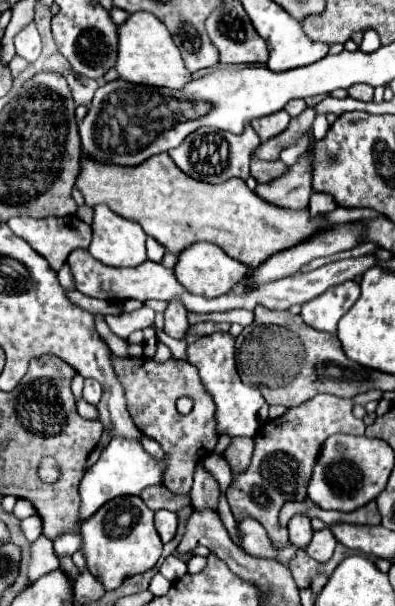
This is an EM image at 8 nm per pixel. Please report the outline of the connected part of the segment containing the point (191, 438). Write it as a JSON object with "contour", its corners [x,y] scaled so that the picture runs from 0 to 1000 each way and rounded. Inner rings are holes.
{"contour":[[[281,586],[286,612],[296,625],[311,635],[316,658],[322,658],[322,678],[357,708],[362,718],[392,724],[423,754],[423,774],[418,774],[418,794],[413,800],[448,817],[478,817],[489,800],[489,774],[499,761],[519,751],[529,751],[549,734],[549,711],[539,701],[539,682],[544,668],[529,649],[509,642],[509,625],[499,622],[499,609],[468,596],[428,592],[418,599],[397,599],[372,589],[296,589]],[[453,655],[484,655],[494,658],[494,672],[478,685],[448,682],[443,662]]]}

